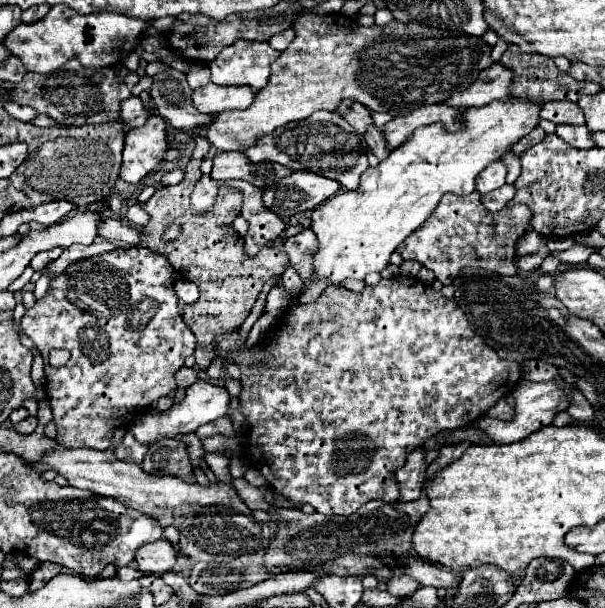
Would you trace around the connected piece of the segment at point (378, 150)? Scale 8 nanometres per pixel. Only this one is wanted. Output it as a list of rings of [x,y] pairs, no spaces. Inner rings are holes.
[[[370,126],[368,132],[364,134],[364,138],[366,138],[366,144],[370,146],[370,150],[372,150],[372,154],[374,154],[376,158],[384,160],[384,158],[388,156],[390,150],[386,148],[386,142],[384,142],[384,138],[382,138],[382,134],[380,134],[380,130],[378,130],[376,126]]]

